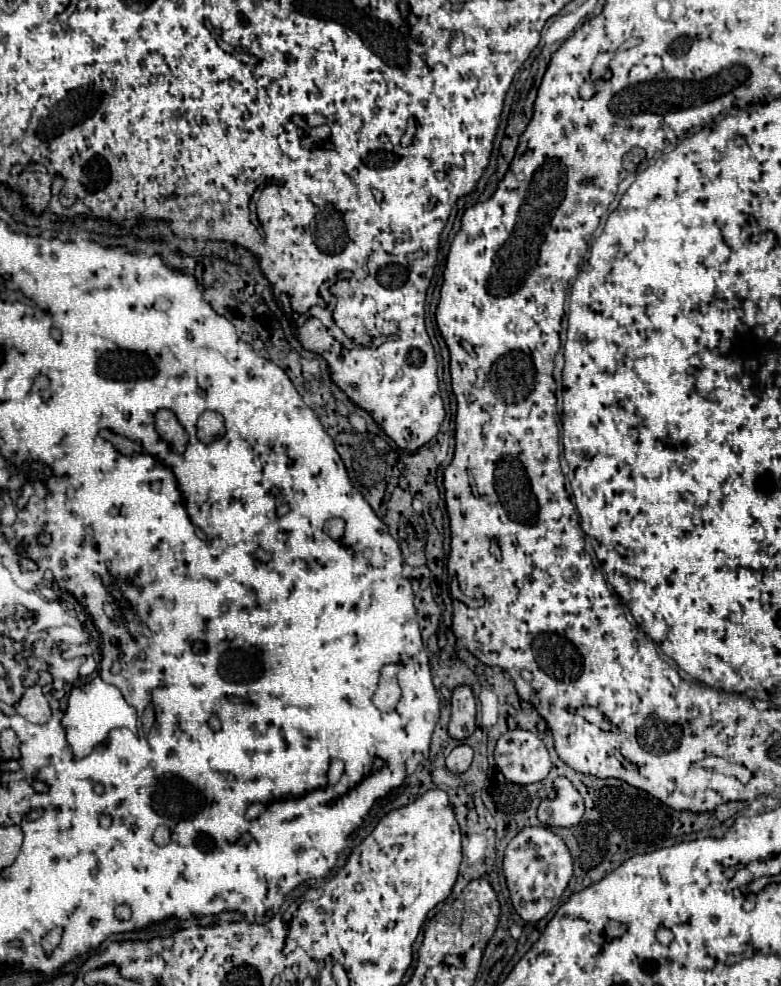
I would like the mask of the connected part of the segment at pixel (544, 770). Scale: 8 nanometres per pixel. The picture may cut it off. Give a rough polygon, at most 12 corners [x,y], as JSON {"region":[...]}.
{"region":[[507,731],[495,747],[511,783],[537,783],[551,771],[545,743]]}

